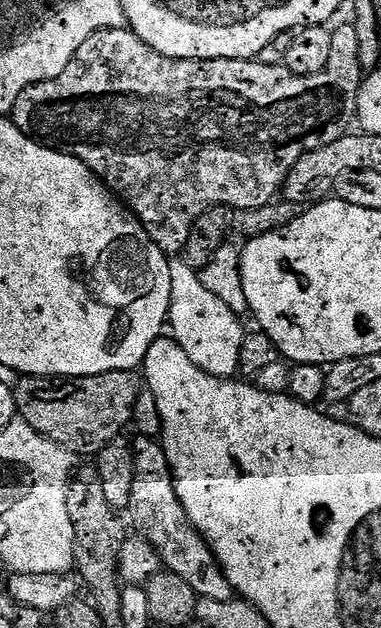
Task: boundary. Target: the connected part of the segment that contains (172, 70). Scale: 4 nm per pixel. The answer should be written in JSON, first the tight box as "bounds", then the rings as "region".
{"bounds":[17,24,362,255],"region":[[[355,24],[335,26],[332,29],[332,50],[330,51],[330,63],[318,75],[294,75],[285,65],[263,65],[257,59],[251,61],[235,61],[234,59],[214,59],[213,61],[195,61],[194,59],[170,59],[154,47],[142,43],[138,35],[131,29],[103,29],[86,43],[70,59],[70,69],[62,71],[62,75],[56,77],[60,81],[60,105],[36,105],[32,109],[32,101],[28,105],[20,105],[20,121],[17,125],[23,133],[31,135],[41,145],[54,147],[59,153],[68,153],[76,157],[90,171],[94,171],[100,180],[124,202],[126,208],[131,211],[139,221],[144,224],[145,231],[158,243],[163,253],[178,255],[186,247],[186,239],[190,239],[190,231],[194,223],[208,209],[216,205],[225,205],[234,211],[245,209],[257,209],[266,207],[271,201],[281,196],[286,175],[310,151],[322,147],[326,143],[334,143],[339,137],[345,136],[353,128],[357,120],[356,104],[362,84],[362,70],[358,59],[358,31]]]}

